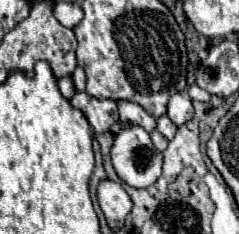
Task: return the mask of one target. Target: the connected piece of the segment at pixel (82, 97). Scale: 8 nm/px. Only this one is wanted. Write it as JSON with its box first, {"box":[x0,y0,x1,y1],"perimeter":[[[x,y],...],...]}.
{"box":[69,92,119,134],"perimeter":[[[75,92],[75,96],[69,102],[73,108],[77,108],[85,114],[85,118],[89,120],[95,134],[109,132],[119,118],[117,104],[113,100],[97,100],[85,92]]]}

